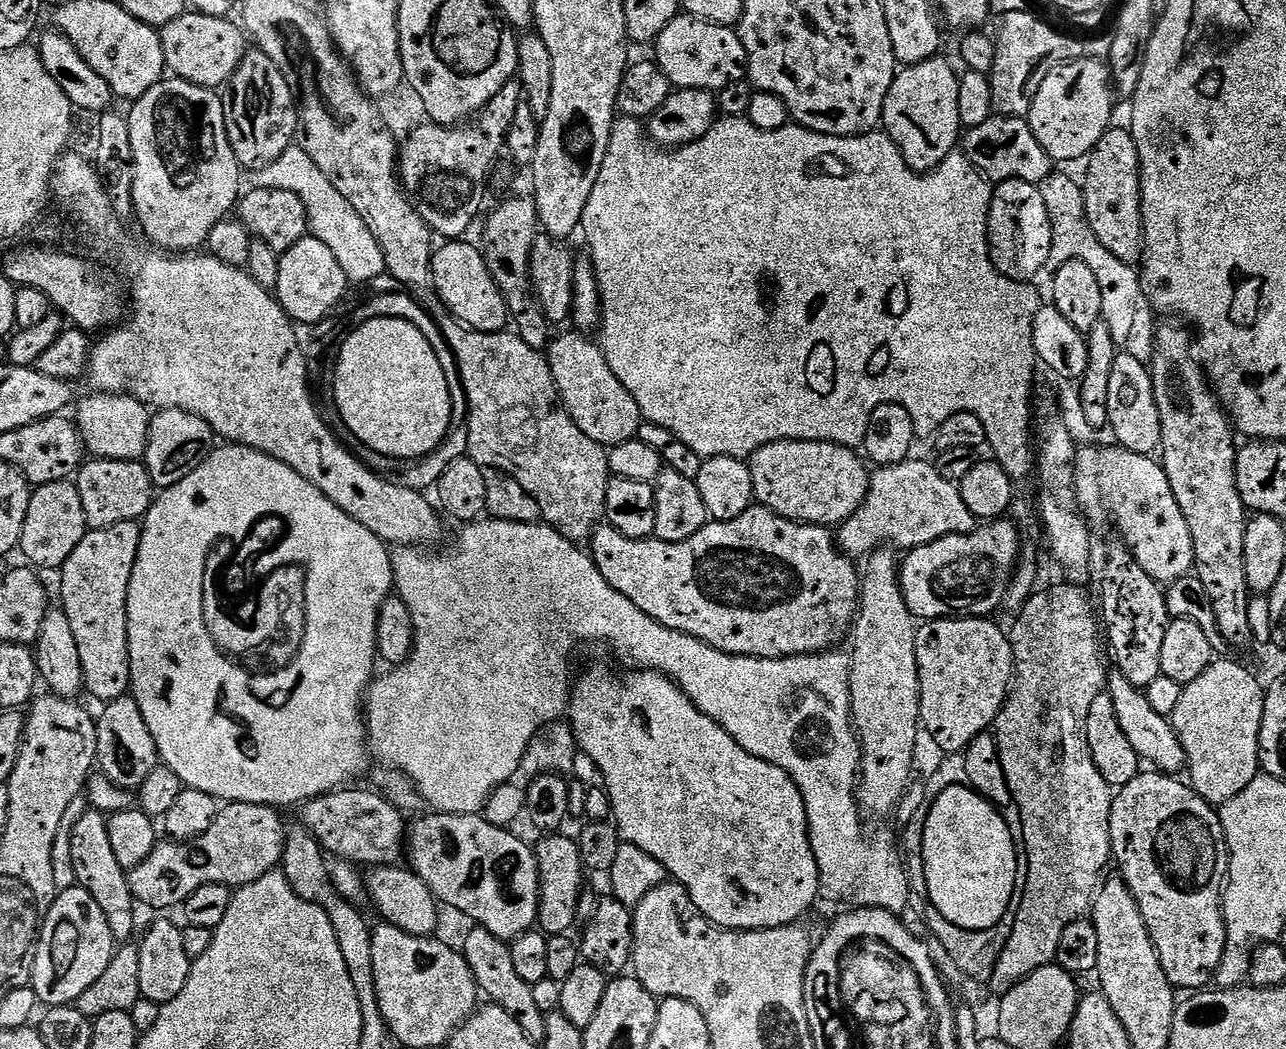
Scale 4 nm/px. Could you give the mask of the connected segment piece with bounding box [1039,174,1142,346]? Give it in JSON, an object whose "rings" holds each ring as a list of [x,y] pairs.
{"rings":[[[1053,174],[1044,179],[1039,185],[1042,198],[1046,198],[1046,210],[1050,214],[1052,227],[1052,249],[1050,250],[1049,265],[1056,266],[1062,258],[1086,262],[1090,270],[1094,270],[1094,278],[1098,278],[1098,287],[1102,290],[1102,322],[1110,329],[1110,338],[1118,346],[1123,346],[1129,339],[1133,320],[1138,309],[1142,306],[1142,289],[1140,287],[1140,273],[1133,265],[1122,262],[1098,242],[1094,230],[1090,230],[1090,222],[1086,218],[1084,205],[1084,190],[1068,176]]]}

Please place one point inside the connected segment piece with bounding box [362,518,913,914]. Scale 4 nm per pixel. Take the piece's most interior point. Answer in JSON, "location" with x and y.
{"location":[495,621]}

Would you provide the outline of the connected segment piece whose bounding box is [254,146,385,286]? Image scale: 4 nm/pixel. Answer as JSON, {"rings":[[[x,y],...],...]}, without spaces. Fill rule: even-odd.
{"rings":[[[291,146],[276,161],[257,171],[254,178],[255,187],[290,190],[290,194],[298,194],[298,198],[302,198],[310,235],[318,238],[318,242],[326,242],[334,258],[338,258],[338,266],[342,266],[342,274],[346,274],[349,285],[368,284],[385,275],[382,246],[378,246],[366,222],[358,218],[358,210],[338,194],[338,189],[326,179],[322,170],[318,170],[318,166],[314,166],[314,158],[310,158],[304,148]]]}

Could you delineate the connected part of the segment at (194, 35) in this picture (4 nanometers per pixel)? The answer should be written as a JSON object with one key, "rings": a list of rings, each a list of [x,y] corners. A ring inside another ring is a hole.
{"rings":[[[185,11],[166,27],[159,29],[164,67],[177,80],[194,82],[203,88],[220,90],[238,70],[246,53],[244,32],[231,19]]]}

